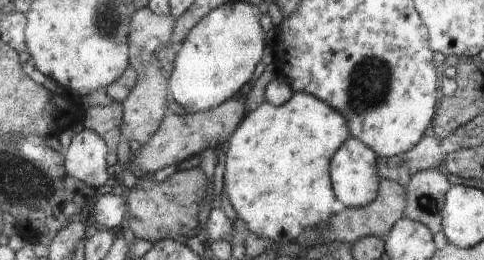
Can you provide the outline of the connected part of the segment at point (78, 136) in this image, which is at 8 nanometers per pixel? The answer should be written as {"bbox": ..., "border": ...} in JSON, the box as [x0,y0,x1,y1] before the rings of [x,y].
{"bbox":[66,130,115,185],"border":[[[82,130],[72,136],[66,152],[66,169],[78,181],[104,185],[115,180],[115,172],[106,163],[107,145],[96,132]]]}

